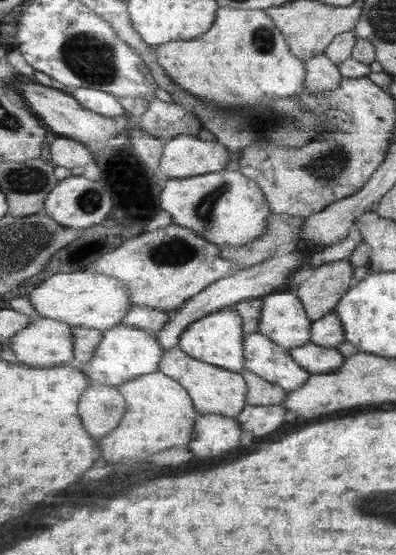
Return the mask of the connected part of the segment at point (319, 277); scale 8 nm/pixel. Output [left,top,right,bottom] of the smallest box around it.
[295,258,356,321]

